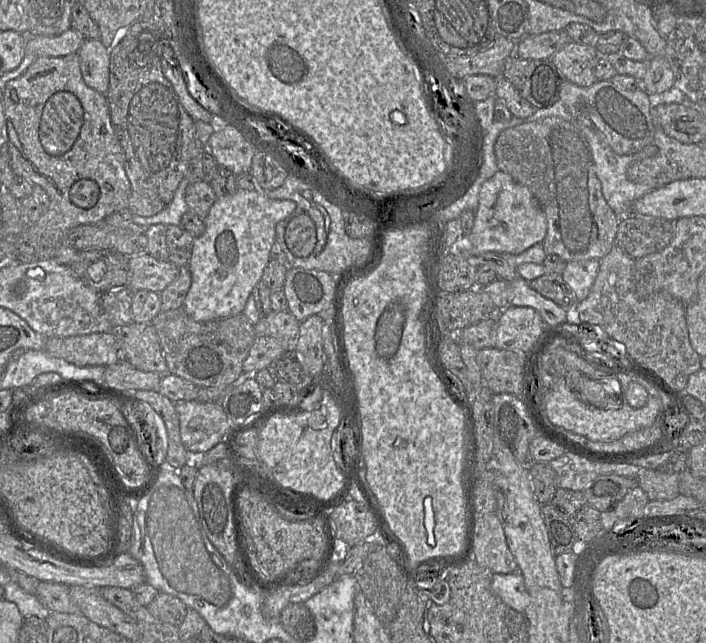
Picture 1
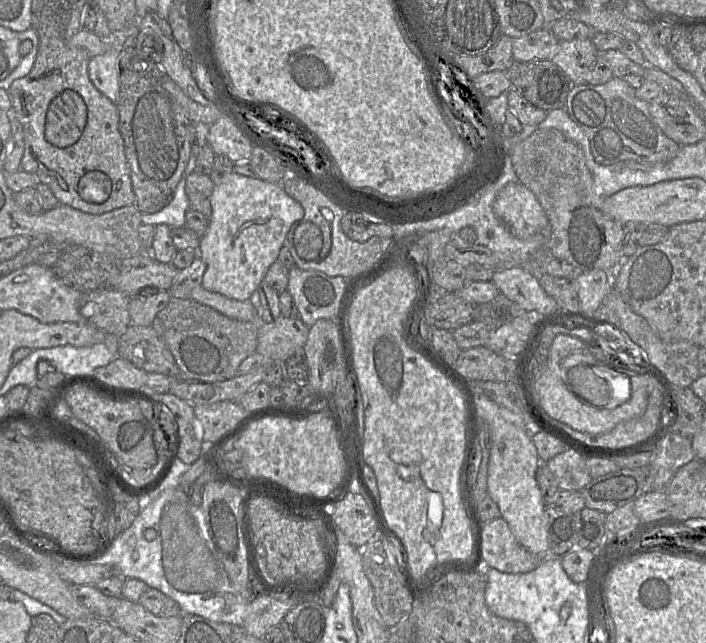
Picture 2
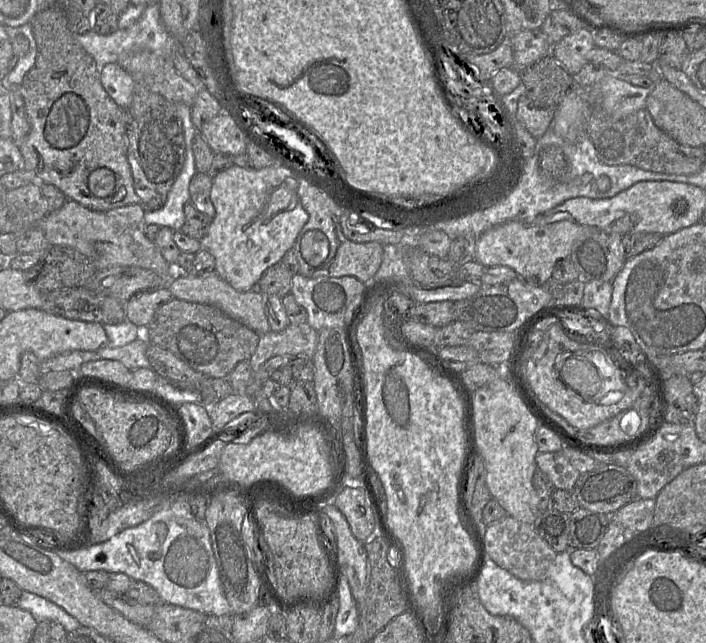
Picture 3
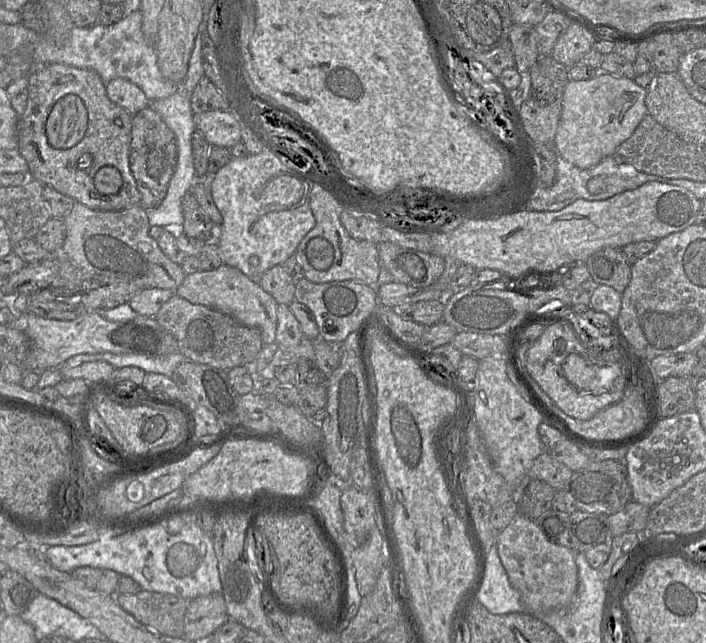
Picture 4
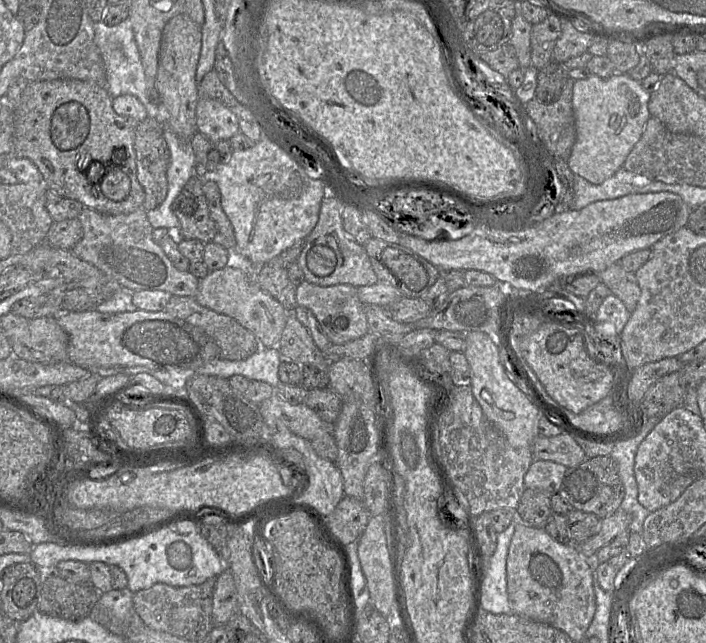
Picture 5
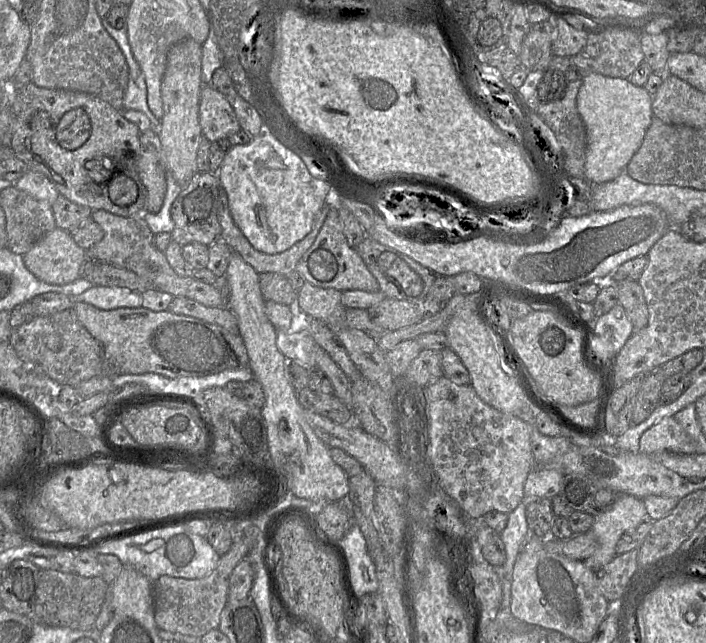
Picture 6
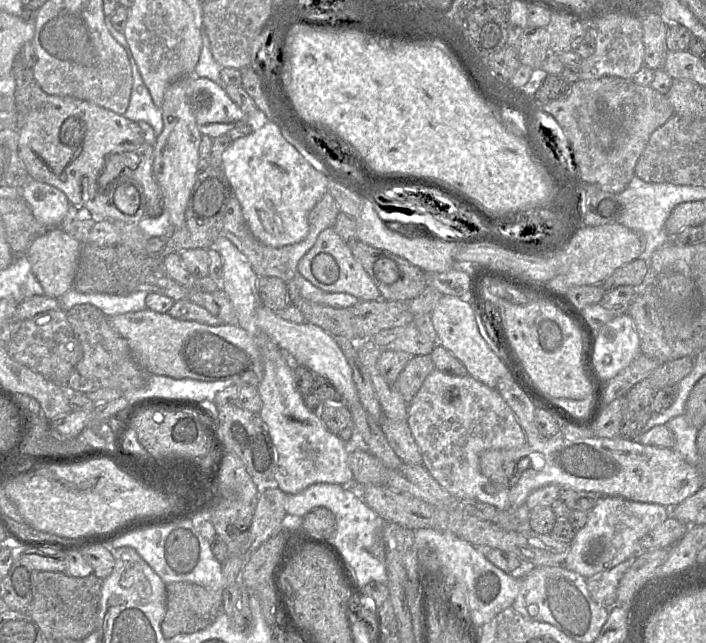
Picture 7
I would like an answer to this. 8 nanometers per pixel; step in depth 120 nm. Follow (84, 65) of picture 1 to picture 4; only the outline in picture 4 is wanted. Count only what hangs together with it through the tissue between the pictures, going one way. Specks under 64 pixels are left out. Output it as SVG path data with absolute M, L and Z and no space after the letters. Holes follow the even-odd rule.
M115 78L106 83L106 92L112 102L125 108L131 115L151 103L136 84L125 78Z

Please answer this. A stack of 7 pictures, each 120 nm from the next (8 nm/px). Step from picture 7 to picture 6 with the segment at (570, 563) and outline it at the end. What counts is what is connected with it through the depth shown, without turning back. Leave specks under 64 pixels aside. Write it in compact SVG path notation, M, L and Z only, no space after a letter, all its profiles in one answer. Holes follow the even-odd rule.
M617 494L613 505L594 518L591 531L596 537L597 549L583 561L593 571L617 555L616 544L625 531L649 520L643 500L629 494Z

